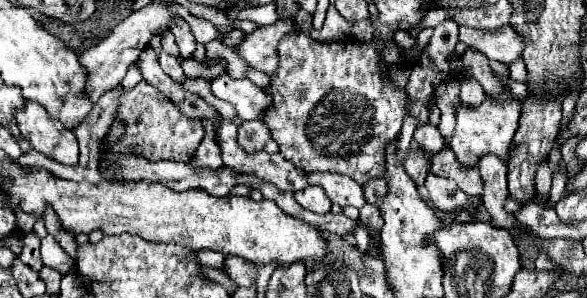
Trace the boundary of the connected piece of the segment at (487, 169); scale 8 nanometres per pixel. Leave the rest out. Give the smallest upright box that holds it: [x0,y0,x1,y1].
[478,156,518,232]

